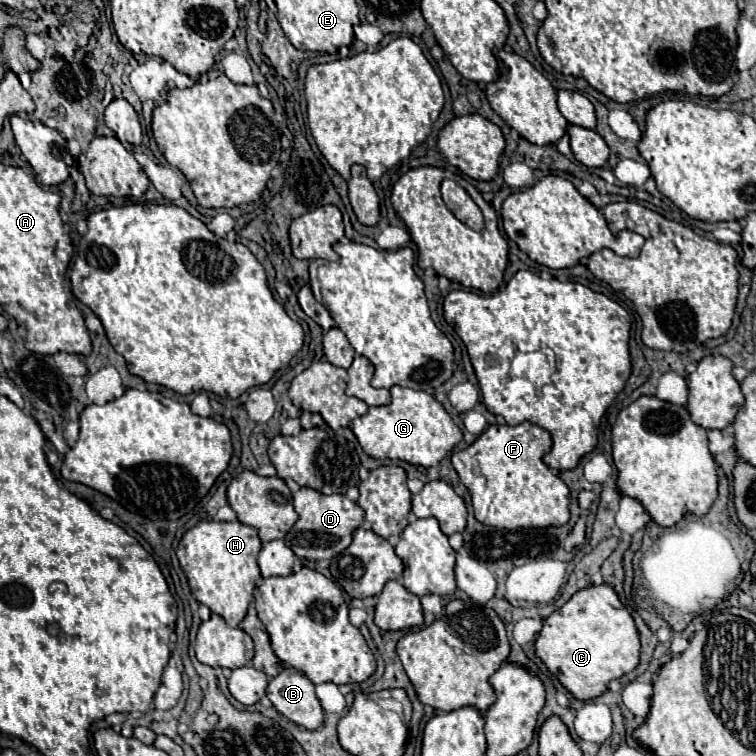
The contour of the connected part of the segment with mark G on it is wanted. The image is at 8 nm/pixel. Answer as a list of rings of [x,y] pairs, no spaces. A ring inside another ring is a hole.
[[[390,387],[392,401],[382,407],[370,407],[366,415],[352,421],[352,431],[362,449],[374,459],[400,459],[412,465],[438,465],[462,439],[460,427],[444,411],[444,407],[426,391]]]

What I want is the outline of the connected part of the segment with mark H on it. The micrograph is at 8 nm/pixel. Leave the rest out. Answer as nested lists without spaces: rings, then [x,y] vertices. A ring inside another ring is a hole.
[[[200,521],[196,527],[188,529],[178,543],[176,555],[192,595],[210,611],[224,617],[224,621],[232,627],[242,623],[252,601],[256,581],[260,579],[260,569],[256,563],[260,547],[262,541],[258,531],[240,521]]]

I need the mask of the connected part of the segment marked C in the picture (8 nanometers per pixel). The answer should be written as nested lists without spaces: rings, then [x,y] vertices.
[[[588,585],[574,593],[570,601],[554,611],[542,625],[542,631],[538,633],[538,639],[534,643],[536,657],[542,659],[542,663],[548,667],[550,673],[554,673],[560,683],[578,699],[578,701],[590,701],[600,697],[608,683],[612,679],[620,679],[624,673],[630,673],[638,665],[640,657],[640,639],[634,625],[632,615],[628,609],[618,601],[616,591],[610,585]]]

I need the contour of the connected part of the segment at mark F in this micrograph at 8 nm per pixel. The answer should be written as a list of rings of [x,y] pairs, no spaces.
[[[526,421],[514,427],[490,425],[470,447],[452,455],[452,465],[472,495],[472,507],[480,523],[498,529],[524,529],[560,527],[568,521],[570,491],[542,461],[550,447],[550,433]]]

